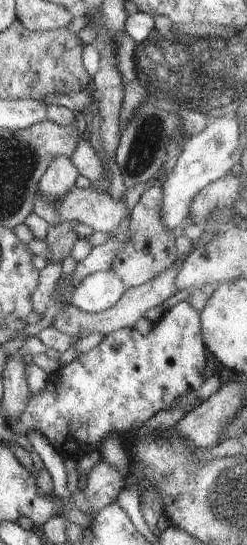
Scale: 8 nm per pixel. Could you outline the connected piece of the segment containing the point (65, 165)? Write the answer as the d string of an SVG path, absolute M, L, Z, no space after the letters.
M57 155L39 180L38 191L41 197L51 202L55 199L63 199L71 189L75 188L79 174L71 158Z

